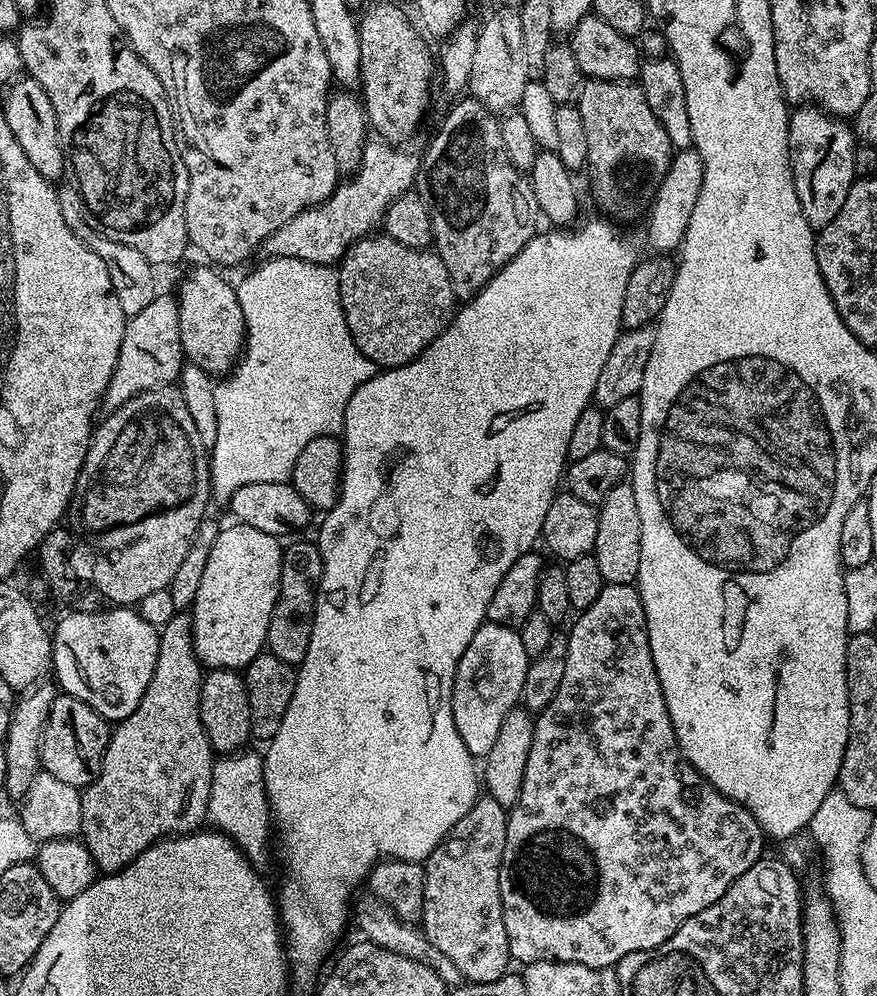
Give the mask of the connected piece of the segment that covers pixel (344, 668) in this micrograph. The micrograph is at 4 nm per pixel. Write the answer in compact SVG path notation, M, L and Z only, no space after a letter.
M603 219L588 220L585 224L577 223L571 230L541 231L533 236L531 242L502 271L496 272L494 278L490 278L490 282L477 296L472 297L461 307L464 308L461 312L459 309L453 315L452 321L444 327L444 332L438 334L438 338L434 338L434 342L428 348L420 351L408 364L400 364L397 368L385 368L377 371L376 375L371 376L366 382L362 382L362 386L358 386L358 390L354 390L354 394L346 406L342 433L344 471L340 473L340 496L334 507L323 513L324 525L320 528L320 540L318 539L318 547L324 559L324 573L320 579L320 588L316 591L316 613L310 634L310 646L306 650L306 658L296 668L294 698L290 698L290 706L286 706L286 718L282 718L282 726L278 726L278 734L274 734L272 739L267 741L268 752L263 753L264 781L266 782L268 804L272 807L274 836L275 839L280 839L280 856L284 859L285 866L288 867L284 872L284 881L280 884L280 896L278 892L278 911L282 932L286 937L286 955L290 961L290 972L295 979L297 976L300 980L308 980L323 966L324 959L327 958L332 944L339 942L344 927L350 924L350 905L353 903L354 893L357 891L355 888L367 881L375 864L380 863L385 858L417 862L427 860L428 855L448 838L449 830L460 821L462 814L469 812L477 802L478 764L470 754L470 750L466 750L466 742L462 742L462 734L458 734L458 726L454 726L454 714L452 713L454 674L462 654L466 654L466 646L470 646L470 638L474 638L474 634L478 634L478 630L486 623L490 598L494 598L494 590L498 586L498 582L502 582L506 570L510 570L510 566L514 566L514 562L518 562L518 558L522 558L522 554L533 551L541 539L546 522L546 510L550 510L550 502L558 494L566 465L569 463L570 433L574 431L574 425L578 422L578 414L582 414L582 410L586 410L593 403L598 386L598 374L602 374L602 366L606 366L606 358L610 358L610 350L622 331L620 315L622 314L623 295L626 294L626 284L630 279L630 274L637 266L638 255L636 256L635 246L612 225L615 223L611 219Z

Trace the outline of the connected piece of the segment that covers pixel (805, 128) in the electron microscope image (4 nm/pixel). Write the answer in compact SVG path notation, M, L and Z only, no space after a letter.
M800 106L788 117L788 149L790 150L790 166L794 174L794 190L798 190L798 202L802 206L802 214L806 214L806 222L813 230L824 228L834 222L834 214L842 210L842 202L846 202L846 194L850 194L852 181L856 175L856 149L858 141L853 129L848 128L843 119L830 116L819 106Z

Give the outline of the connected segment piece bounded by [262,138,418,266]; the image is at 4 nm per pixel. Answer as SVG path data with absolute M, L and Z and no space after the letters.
M379 138L369 139L362 150L362 162L355 172L347 177L345 182L337 183L336 189L315 208L302 210L290 222L278 226L272 236L267 236L262 245L263 255L268 258L289 256L315 264L335 265L344 259L344 252L351 244L364 236L373 235L384 223L384 212L390 206L394 198L398 198L403 192L409 191L416 183L417 157L403 152L403 147L397 146L387 140Z

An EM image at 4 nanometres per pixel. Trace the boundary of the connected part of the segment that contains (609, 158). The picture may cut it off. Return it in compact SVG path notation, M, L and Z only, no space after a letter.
M585 79L578 107L586 130L586 173L592 183L592 196L609 212L605 212L609 217L624 216L640 204L636 184L658 186L664 181L674 155L670 138L654 118L654 110L650 110L639 83Z

